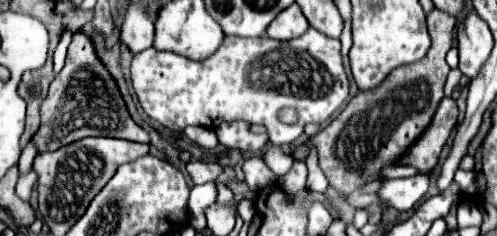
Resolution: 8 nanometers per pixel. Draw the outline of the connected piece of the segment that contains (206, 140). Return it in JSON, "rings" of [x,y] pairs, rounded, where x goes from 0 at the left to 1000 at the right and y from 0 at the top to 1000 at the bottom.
{"rings":[[[378,534],[370,551],[370,568],[394,602],[398,619],[406,619],[410,636],[427,636],[439,619],[439,585],[435,585],[435,559],[423,551],[423,542],[406,542],[406,534]]]}

